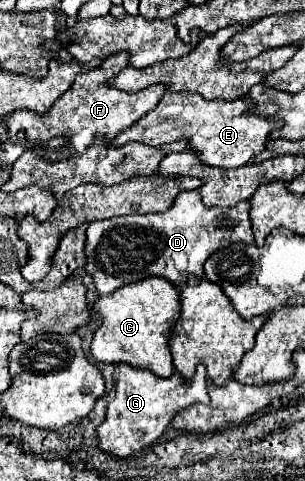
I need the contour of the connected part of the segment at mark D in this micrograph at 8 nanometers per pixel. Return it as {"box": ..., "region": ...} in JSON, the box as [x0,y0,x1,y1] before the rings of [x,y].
{"box":[83,191,253,297],"region":[[[197,191],[179,193],[171,209],[151,215],[125,215],[89,223],[85,239],[87,263],[83,271],[93,277],[99,297],[115,289],[143,281],[147,277],[165,277],[175,287],[183,287],[189,275],[203,277],[205,261],[229,243],[253,243],[249,221],[249,203],[233,207],[205,207]]]}

